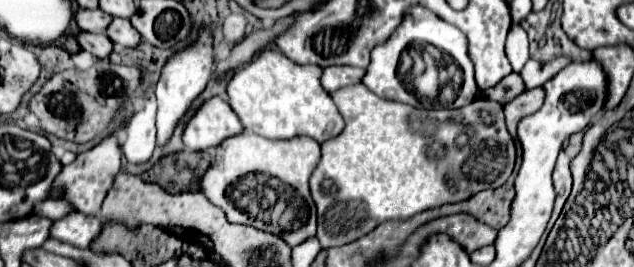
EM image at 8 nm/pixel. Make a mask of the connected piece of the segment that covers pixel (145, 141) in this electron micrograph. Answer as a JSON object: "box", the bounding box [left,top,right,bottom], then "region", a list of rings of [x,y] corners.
{"box":[121,84,157,164],"region":[[[153,84],[145,92],[143,110],[133,114],[125,130],[127,138],[121,144],[121,148],[127,162],[141,164],[151,158],[155,148],[155,112],[157,112],[157,100],[155,100],[155,84]]]}

